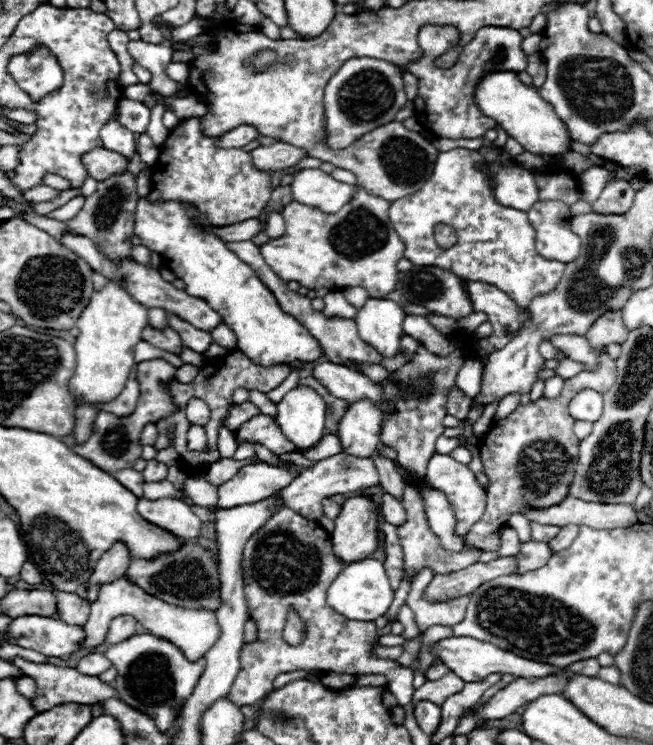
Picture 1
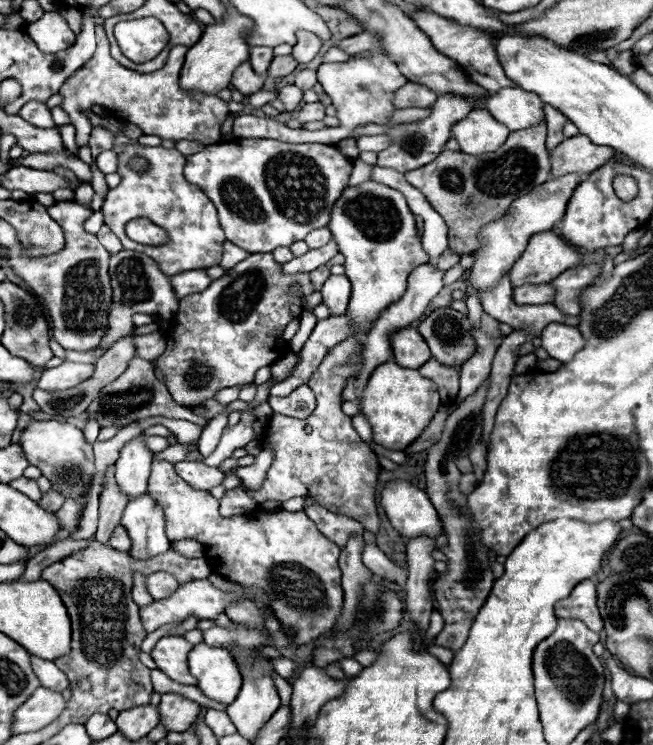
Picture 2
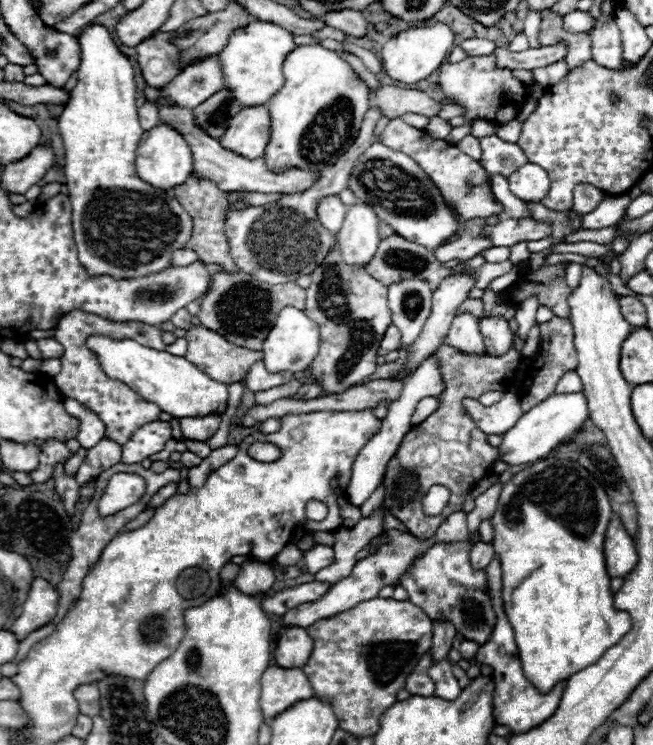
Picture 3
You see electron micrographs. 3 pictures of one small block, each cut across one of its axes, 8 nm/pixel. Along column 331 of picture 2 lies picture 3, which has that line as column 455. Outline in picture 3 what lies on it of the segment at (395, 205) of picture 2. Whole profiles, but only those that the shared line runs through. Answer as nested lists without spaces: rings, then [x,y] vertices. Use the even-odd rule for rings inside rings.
[[[374,142],[354,164],[348,188],[354,196],[372,206],[376,216],[386,222],[398,236],[422,244],[430,250],[438,248],[440,242],[448,240],[462,226],[456,220],[454,212],[444,204],[444,198],[436,190],[434,182],[420,170],[420,166],[402,152],[390,150],[388,146]]]

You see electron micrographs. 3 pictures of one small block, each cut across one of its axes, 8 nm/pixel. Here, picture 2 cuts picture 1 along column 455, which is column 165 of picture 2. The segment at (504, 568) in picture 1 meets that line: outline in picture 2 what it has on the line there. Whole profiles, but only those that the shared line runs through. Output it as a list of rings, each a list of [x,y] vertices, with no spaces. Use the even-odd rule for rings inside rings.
[[[154,572],[150,576],[146,576],[146,590],[154,600],[162,600],[168,598],[176,592],[176,578],[172,578],[168,572]]]

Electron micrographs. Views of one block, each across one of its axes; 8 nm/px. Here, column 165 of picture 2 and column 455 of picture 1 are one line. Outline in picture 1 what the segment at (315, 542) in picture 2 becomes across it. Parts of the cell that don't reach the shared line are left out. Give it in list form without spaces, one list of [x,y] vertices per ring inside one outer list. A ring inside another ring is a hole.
[[[434,454],[428,462],[426,476],[428,476],[430,484],[434,488],[442,490],[448,496],[448,500],[452,502],[452,508],[456,512],[456,522],[458,522],[456,524],[458,534],[468,534],[472,524],[476,524],[482,518],[484,510],[486,510],[486,490],[480,486],[474,472],[466,464],[460,464],[460,462],[456,462],[454,458],[450,458],[446,454]]]

